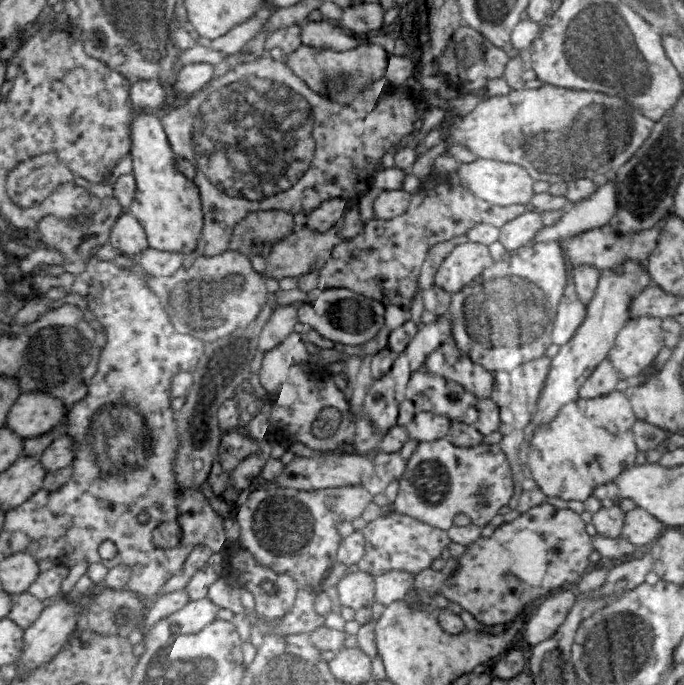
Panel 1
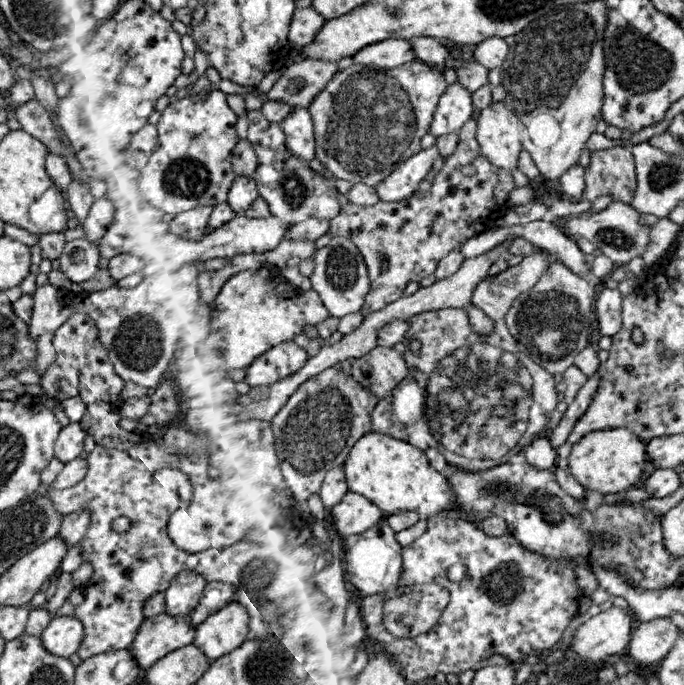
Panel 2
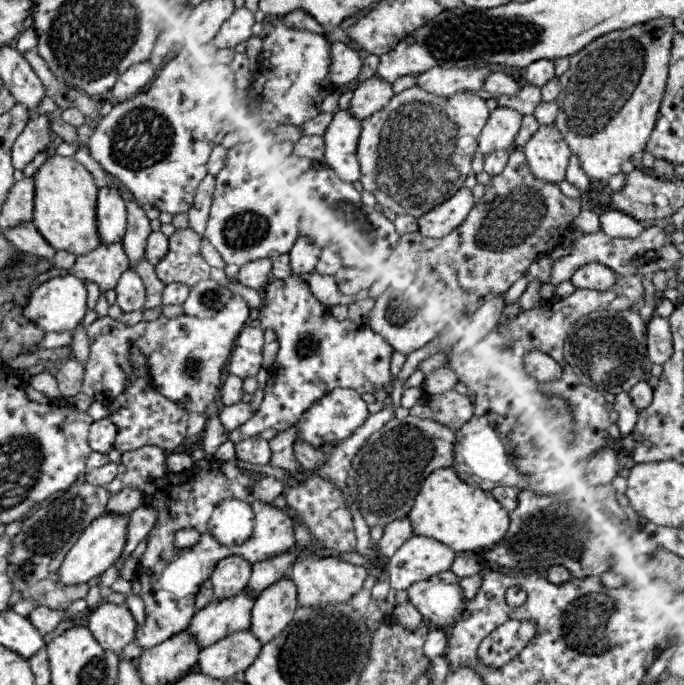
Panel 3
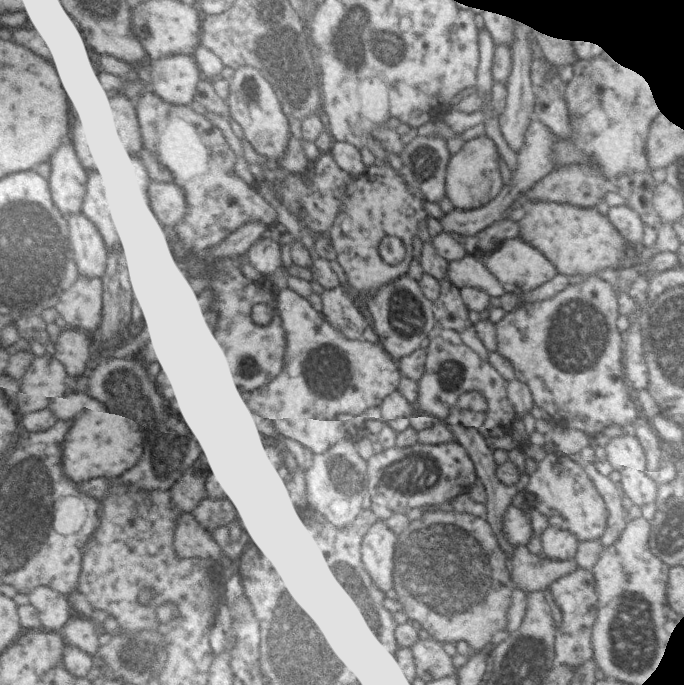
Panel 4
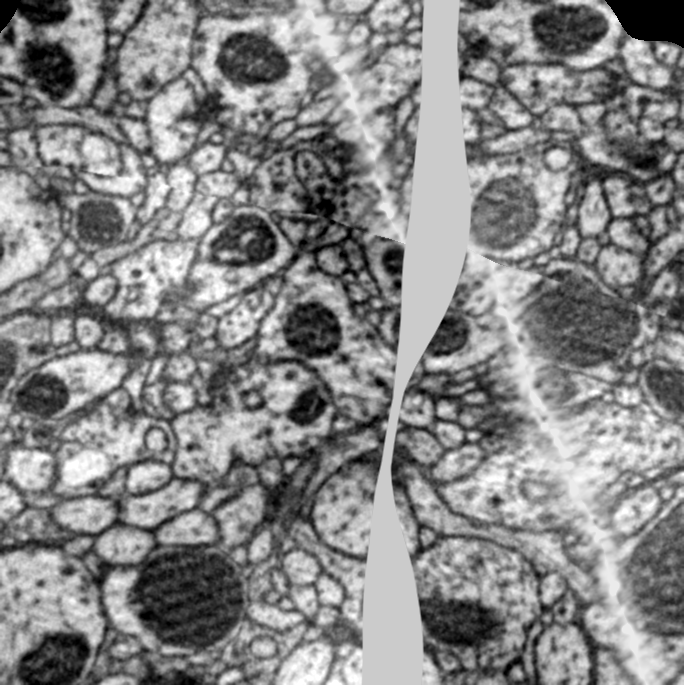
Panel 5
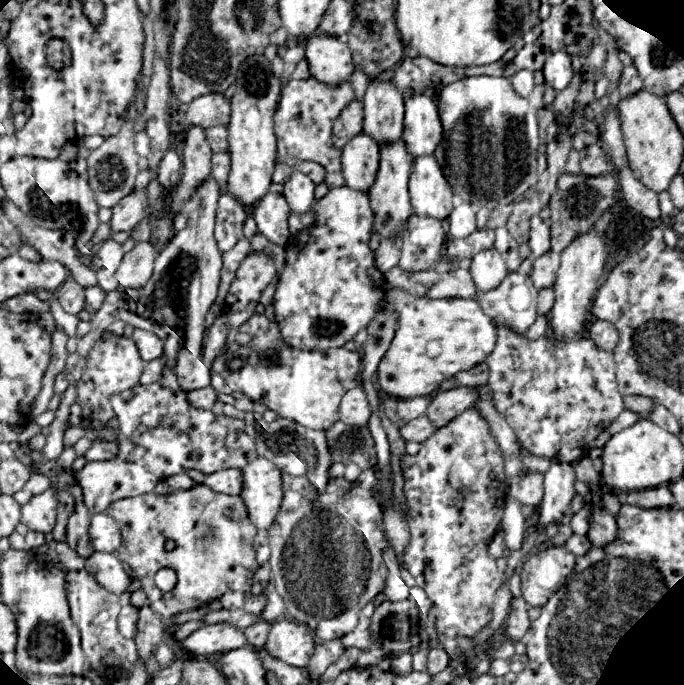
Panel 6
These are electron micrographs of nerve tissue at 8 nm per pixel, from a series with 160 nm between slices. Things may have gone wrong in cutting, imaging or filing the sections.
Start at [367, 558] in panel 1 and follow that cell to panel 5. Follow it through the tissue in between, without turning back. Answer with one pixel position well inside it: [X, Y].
[217, 183]

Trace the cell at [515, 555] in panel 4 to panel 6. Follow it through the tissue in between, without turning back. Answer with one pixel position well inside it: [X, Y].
[105, 566]

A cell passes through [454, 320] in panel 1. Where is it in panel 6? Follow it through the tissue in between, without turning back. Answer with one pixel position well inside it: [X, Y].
[214, 553]

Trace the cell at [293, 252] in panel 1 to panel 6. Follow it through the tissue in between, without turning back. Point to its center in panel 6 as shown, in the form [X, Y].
[326, 558]

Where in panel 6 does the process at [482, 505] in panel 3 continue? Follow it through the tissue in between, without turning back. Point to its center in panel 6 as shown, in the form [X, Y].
[435, 339]

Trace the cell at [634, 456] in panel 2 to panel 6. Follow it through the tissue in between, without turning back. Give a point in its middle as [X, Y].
[643, 455]

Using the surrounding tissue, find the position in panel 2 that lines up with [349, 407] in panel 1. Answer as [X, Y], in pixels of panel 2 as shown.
[254, 267]

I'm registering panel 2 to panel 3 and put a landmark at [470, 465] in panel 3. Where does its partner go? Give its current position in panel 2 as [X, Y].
[400, 420]

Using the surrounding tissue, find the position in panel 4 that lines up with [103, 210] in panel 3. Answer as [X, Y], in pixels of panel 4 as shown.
[533, 268]

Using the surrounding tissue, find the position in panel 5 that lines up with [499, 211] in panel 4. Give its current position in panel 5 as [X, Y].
[119, 133]

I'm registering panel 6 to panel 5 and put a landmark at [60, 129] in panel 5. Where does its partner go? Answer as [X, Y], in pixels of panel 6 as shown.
[2, 166]

